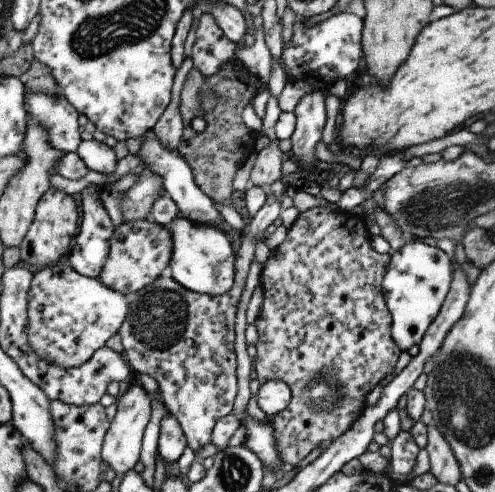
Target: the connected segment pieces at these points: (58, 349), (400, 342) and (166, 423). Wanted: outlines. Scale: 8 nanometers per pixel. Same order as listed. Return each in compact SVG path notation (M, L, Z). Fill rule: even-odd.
M62 259L33 274L27 304L27 341L37 356L51 365L65 369L79 367L88 362L94 352L106 346L108 339L119 331L128 311L126 294L109 289L98 278L78 274L66 259Z
M410 241L397 251L390 251L389 265L381 289L392 315L391 335L400 350L407 351L414 344L419 346L428 327L438 316L449 293L454 260L438 247Z
M166 409L166 414L161 418L161 429L157 442L158 454L168 462L176 463L186 446L189 444L178 419Z

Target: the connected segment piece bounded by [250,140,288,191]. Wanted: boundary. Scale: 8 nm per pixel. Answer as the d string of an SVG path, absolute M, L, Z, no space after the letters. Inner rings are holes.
M272 142L257 154L257 159L252 169L250 180L256 186L261 186L267 191L270 185L280 179L282 164L287 158L277 142Z

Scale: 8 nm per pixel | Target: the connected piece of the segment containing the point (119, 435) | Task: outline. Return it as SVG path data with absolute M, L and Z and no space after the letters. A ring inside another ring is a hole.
M136 379L133 380L133 383L124 394L116 400L116 404L117 412L105 434L101 448L101 458L112 466L116 475L124 475L125 472L136 466L141 457L143 434L146 425L150 422L153 406L149 394Z

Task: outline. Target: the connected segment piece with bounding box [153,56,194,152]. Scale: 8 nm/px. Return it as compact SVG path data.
M188 56L187 59L184 59L182 66L176 71L176 76L174 79L174 84L172 85L171 90L171 101L168 104L168 108L164 110L162 116L158 119L158 122L154 125L154 132L160 146L166 150L176 150L182 142L182 136L184 136L184 121L181 115L180 106L180 92L182 92L182 86L184 80L194 67L191 56Z

